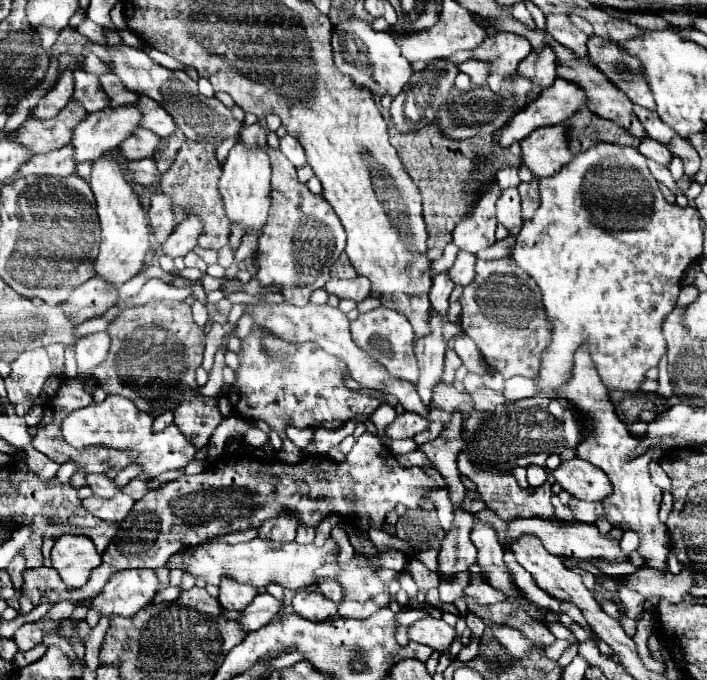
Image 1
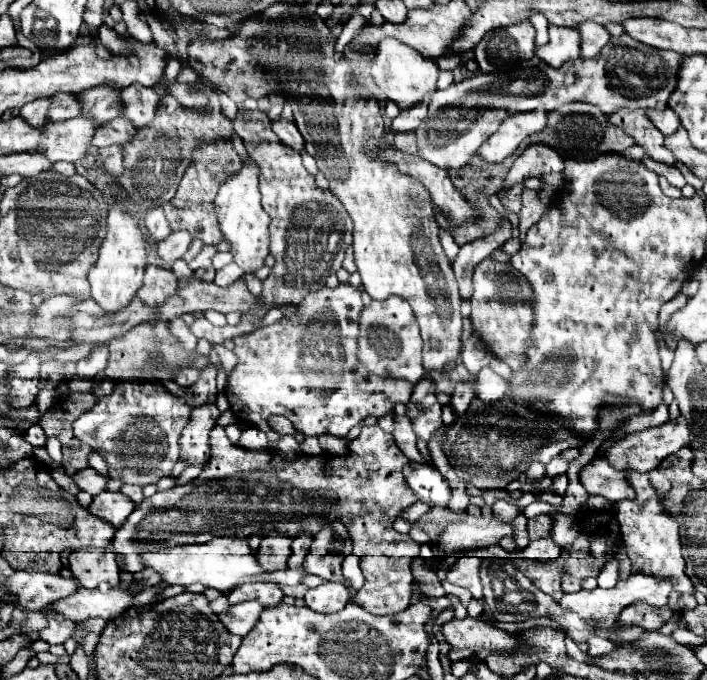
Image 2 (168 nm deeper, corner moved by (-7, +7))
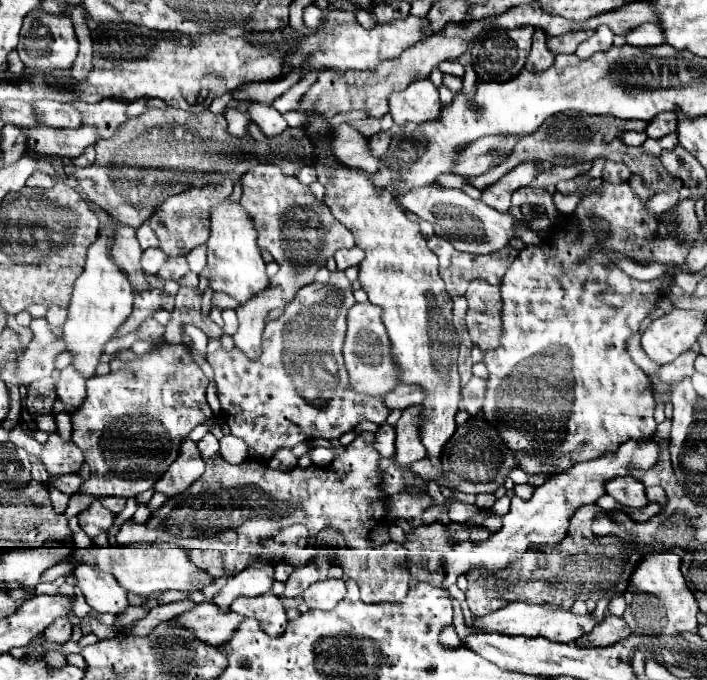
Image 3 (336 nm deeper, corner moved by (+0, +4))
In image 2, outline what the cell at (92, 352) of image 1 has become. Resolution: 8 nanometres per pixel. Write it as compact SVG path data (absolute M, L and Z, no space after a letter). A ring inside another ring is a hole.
M97 345L95 351L87 359L81 359L77 363L77 377L81 377L81 379L95 379L107 367L107 359L109 359L107 345L105 347Z

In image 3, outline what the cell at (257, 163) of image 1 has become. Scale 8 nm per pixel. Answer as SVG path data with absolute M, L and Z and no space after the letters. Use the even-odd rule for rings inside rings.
M226 198L224 204L216 204L210 210L210 238L206 242L210 288L230 294L242 304L268 286L270 280L266 276L266 264L262 260L256 238L258 232L254 228L254 222L250 220L250 216L246 216L246 208L242 208L240 202Z

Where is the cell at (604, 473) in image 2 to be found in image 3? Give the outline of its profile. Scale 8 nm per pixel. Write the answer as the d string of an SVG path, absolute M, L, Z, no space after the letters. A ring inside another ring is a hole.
M632 476L608 480L606 494L610 494L614 500L618 500L622 506L628 506L628 508L644 508L648 504L644 494L644 484Z

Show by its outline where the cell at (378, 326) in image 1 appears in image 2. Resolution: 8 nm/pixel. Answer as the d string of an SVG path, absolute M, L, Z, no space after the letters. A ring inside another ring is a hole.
M389 297L385 301L371 301L367 307L363 307L359 321L357 359L369 369L369 373L417 383L425 373L421 363L421 349L423 341L419 335L419 325L405 299Z

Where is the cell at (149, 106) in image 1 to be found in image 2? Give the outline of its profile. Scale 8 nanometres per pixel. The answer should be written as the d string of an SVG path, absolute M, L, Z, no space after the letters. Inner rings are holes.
M129 85L119 95L123 105L123 115L129 117L129 121L141 129L155 117L155 109L159 103L159 97L153 89L143 85Z

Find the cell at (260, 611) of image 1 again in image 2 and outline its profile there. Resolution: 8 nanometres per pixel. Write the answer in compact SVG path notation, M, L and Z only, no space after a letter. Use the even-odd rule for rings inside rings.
M245 601L245 603L229 607L229 611L219 613L217 617L231 635L245 637L245 633L249 633L249 629L253 629L253 625L257 623L257 617L261 611L263 611L261 603Z

